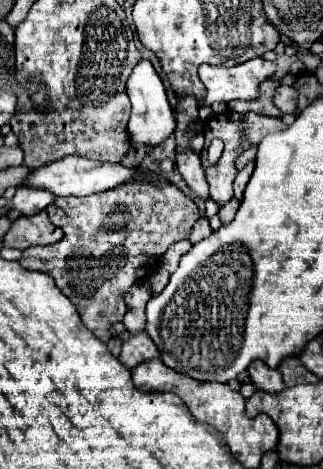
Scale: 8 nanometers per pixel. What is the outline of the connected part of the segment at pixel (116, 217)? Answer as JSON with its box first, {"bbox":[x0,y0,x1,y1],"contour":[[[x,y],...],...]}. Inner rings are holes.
{"bbox":[18,179,200,343],"contour":[[[160,179],[130,181],[90,197],[56,197],[46,213],[64,231],[64,237],[58,243],[22,251],[18,263],[50,275],[102,343],[110,341],[110,327],[124,317],[124,289],[154,273],[166,249],[186,239],[200,219],[196,203],[176,185]]]}

